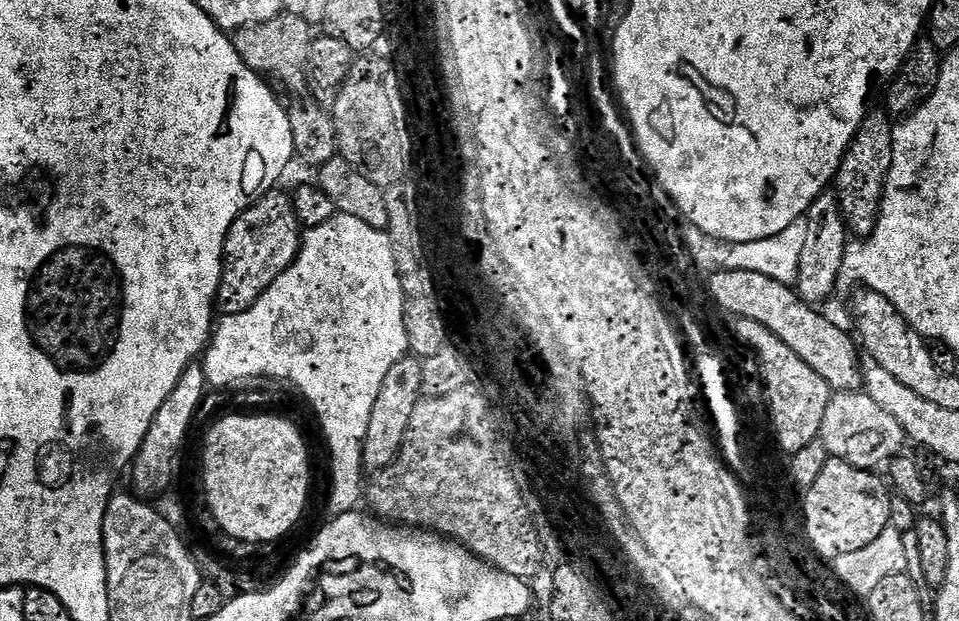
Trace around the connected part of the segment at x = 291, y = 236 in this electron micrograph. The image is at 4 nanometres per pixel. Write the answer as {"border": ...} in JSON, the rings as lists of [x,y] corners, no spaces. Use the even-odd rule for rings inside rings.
{"border":[[[269,191],[253,200],[252,205],[245,210],[230,226],[224,238],[224,261],[221,264],[221,274],[216,290],[214,308],[220,316],[242,314],[258,302],[261,294],[280,276],[280,273],[292,265],[298,247],[298,225],[290,211],[290,200],[287,195]]]}

